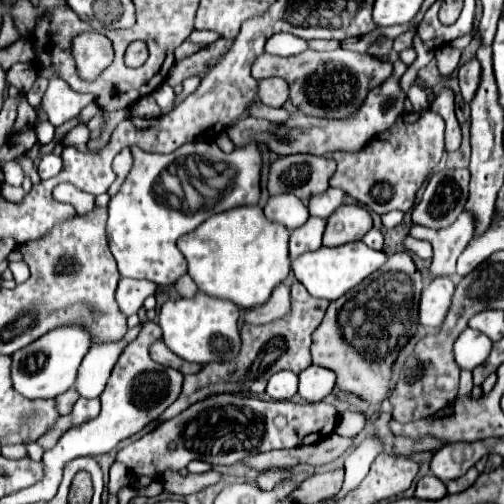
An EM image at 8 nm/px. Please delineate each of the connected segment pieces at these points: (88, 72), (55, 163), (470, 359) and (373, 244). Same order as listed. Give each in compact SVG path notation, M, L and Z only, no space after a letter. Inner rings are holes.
M89 32L73 40L73 56L79 74L85 80L93 80L113 60L113 46L103 34Z
M53 152L51 154L43 154L41 160L39 160L37 170L39 170L41 180L53 178L53 176L57 176L61 172L61 158L57 154L53 154Z
M467 328L455 342L455 360L459 368L473 370L475 366L483 364L483 360L491 352L491 346L493 342L485 334L479 334L477 330Z
M371 228L363 238L363 242L373 250L383 250L383 234L377 228Z

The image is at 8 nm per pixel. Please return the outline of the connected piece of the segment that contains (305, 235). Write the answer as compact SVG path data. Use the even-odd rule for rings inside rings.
M309 218L303 226L295 228L291 232L289 240L289 258L295 260L297 256L321 248L321 236L325 230L325 220L323 218Z

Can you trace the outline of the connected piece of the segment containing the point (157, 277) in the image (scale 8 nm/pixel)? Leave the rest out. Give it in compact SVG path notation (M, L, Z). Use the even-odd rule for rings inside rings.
M191 142L171 154L147 154L139 148L133 148L133 156L135 164L127 174L121 192L117 192L109 202L109 248L117 260L121 276L145 278L159 286L173 286L175 280L187 272L187 260L177 248L177 238L193 232L213 214L231 210L235 206L257 204L261 196L263 156L255 144L239 146L231 154L225 154L215 142Z

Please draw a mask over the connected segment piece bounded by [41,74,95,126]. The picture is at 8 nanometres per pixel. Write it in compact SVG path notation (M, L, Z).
M57 74L49 78L49 88L43 96L43 110L49 114L49 122L53 126L61 126L63 122L79 116L79 112L91 104L95 98L91 94L79 94L67 86Z

